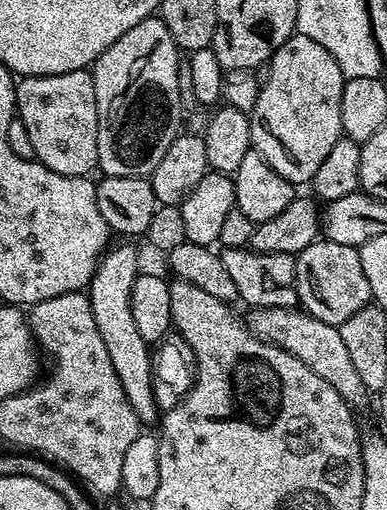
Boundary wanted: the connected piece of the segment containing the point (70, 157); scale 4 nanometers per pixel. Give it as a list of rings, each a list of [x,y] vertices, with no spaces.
[[[89,69],[63,75],[22,77],[16,82],[16,116],[27,127],[36,160],[59,175],[89,177],[97,163],[99,115],[95,107],[95,83]]]

